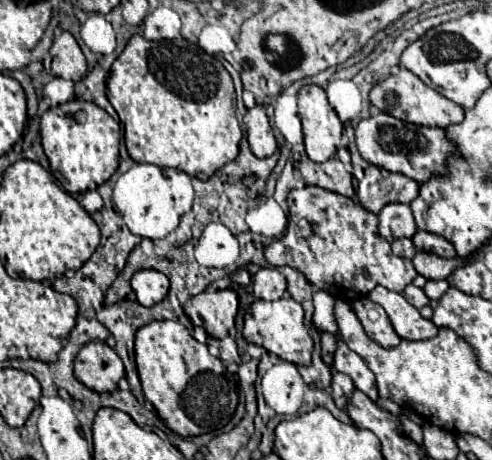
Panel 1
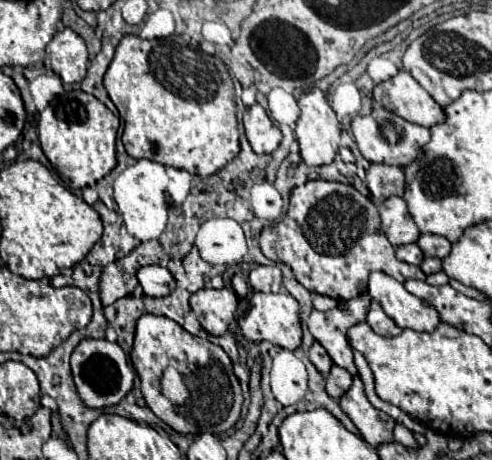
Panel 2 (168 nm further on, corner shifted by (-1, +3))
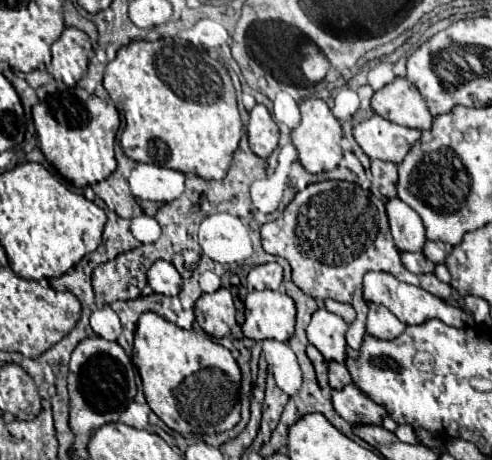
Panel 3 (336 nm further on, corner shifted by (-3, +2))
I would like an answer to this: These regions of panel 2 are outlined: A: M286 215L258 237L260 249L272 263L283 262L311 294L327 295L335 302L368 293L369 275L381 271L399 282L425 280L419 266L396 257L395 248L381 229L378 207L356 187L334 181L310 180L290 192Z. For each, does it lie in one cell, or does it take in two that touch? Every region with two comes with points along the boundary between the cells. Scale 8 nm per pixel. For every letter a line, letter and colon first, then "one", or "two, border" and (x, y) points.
A: one

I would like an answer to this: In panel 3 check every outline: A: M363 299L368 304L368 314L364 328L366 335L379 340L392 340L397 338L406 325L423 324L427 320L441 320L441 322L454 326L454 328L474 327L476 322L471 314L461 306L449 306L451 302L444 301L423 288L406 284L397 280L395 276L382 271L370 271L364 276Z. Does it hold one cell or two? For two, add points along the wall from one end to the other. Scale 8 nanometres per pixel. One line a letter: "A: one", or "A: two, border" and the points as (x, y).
A: two, border (368, 305), (372, 302), (380, 303), (405, 325)

